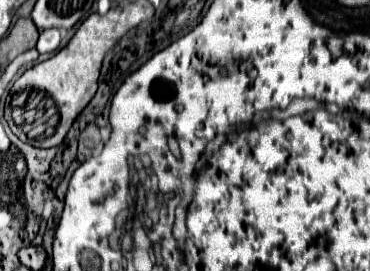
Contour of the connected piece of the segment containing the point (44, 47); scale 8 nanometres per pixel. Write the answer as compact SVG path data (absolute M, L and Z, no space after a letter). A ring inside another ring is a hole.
M46 29L40 33L40 39L38 39L38 53L54 53L60 45L60 31L58 29Z

